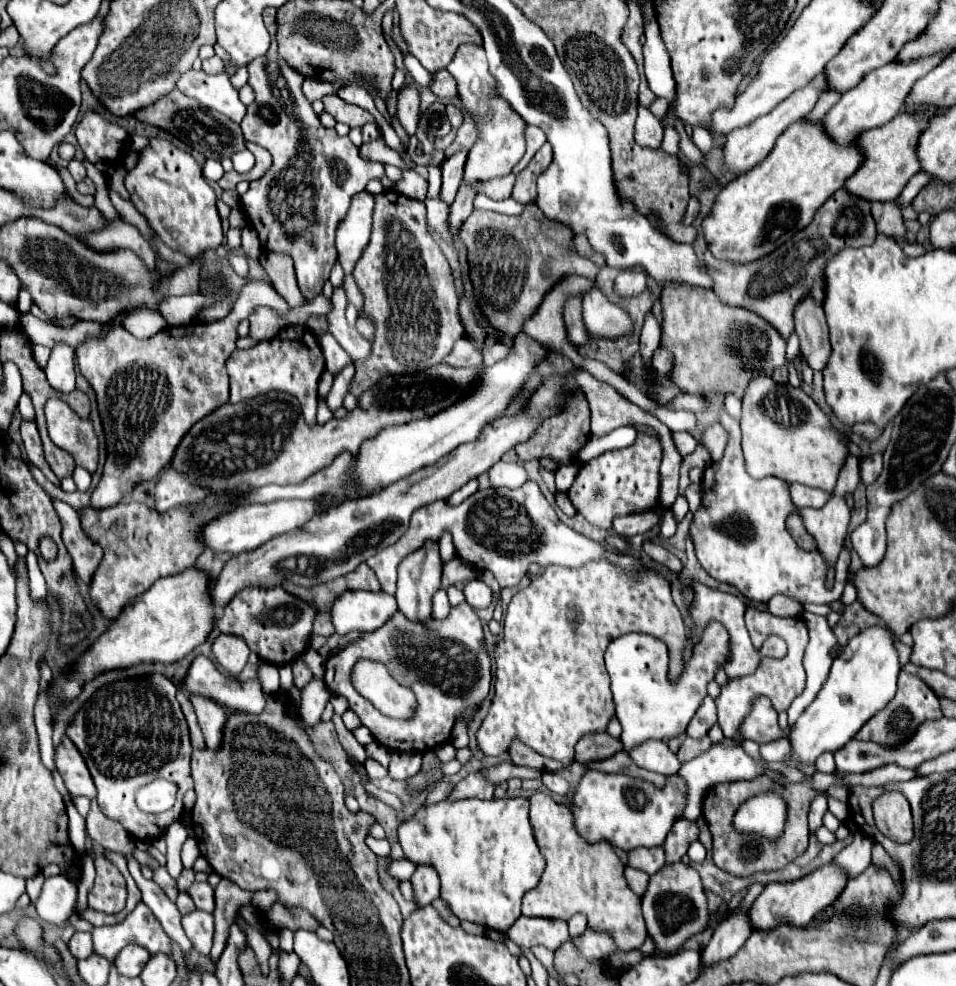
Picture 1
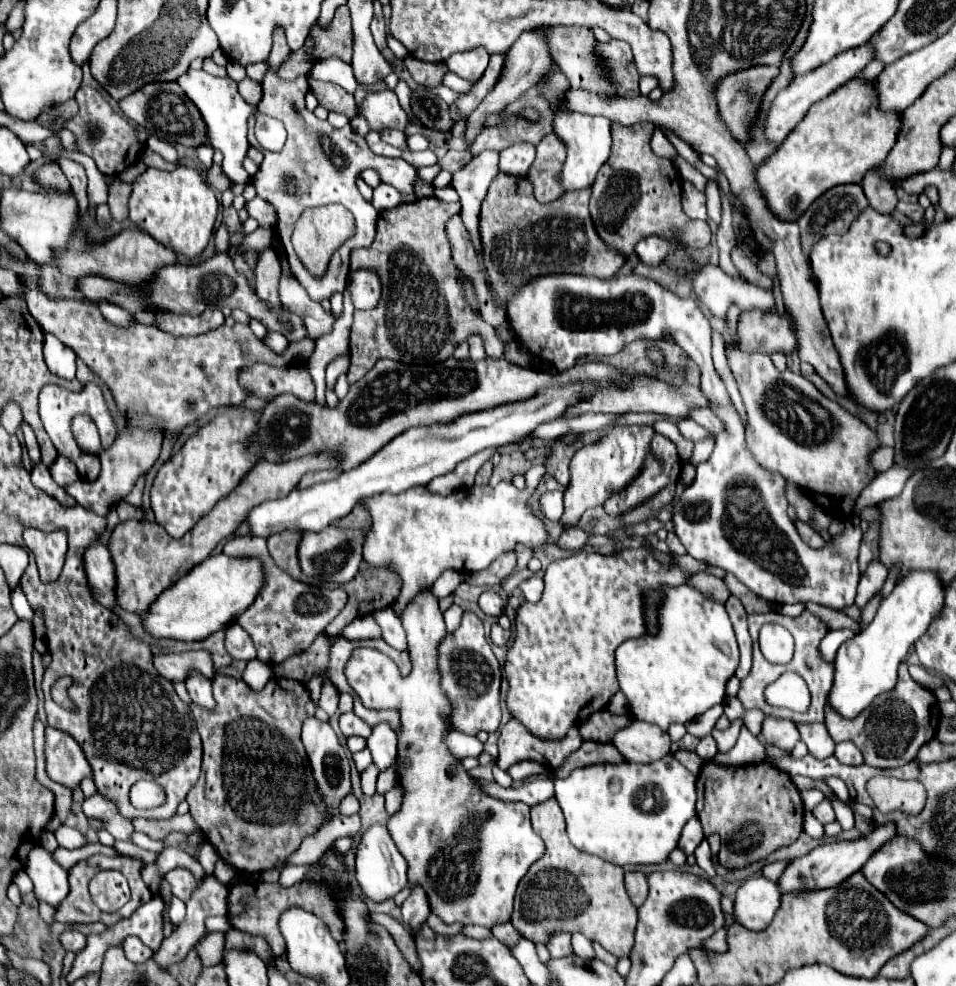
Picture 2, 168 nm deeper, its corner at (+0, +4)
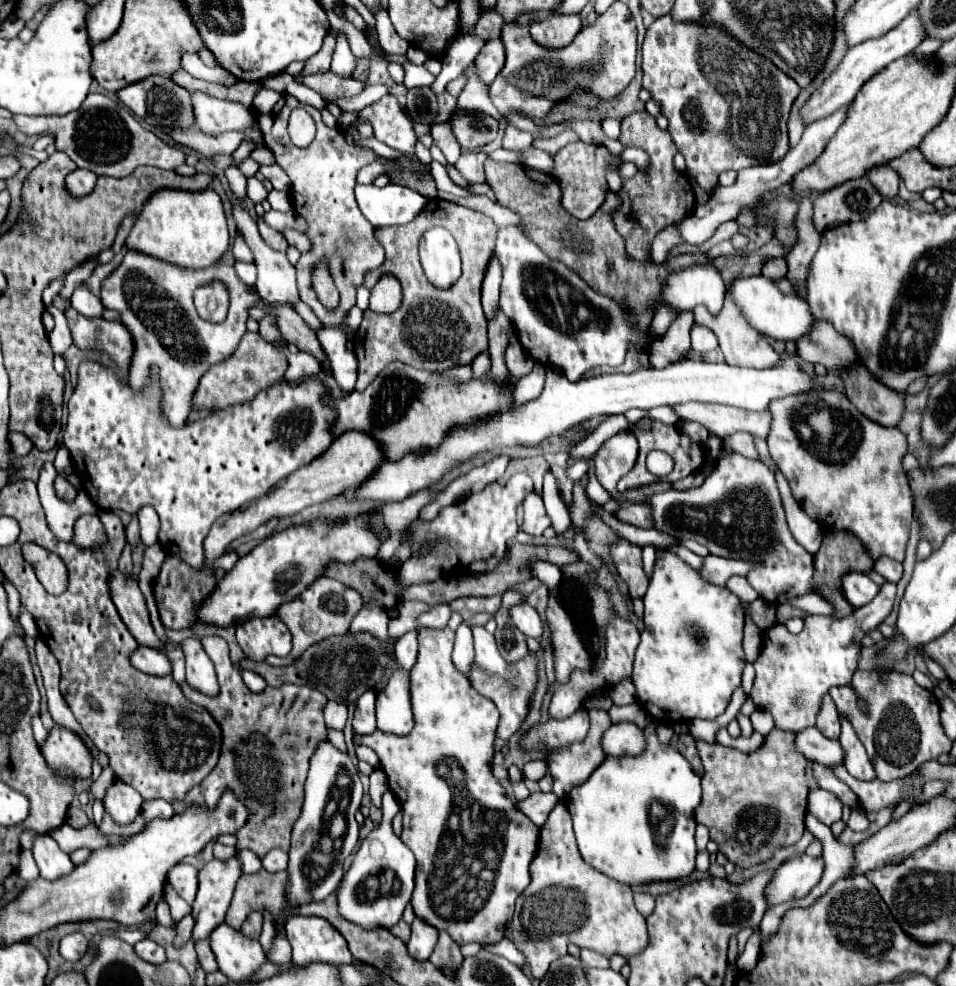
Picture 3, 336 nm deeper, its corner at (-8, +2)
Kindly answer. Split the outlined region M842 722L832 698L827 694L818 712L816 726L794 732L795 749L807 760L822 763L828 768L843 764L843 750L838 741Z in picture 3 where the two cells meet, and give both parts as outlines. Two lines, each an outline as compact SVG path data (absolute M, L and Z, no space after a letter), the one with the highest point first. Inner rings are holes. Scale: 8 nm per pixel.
M827 694L821 705L821 711L818 712L816 728L831 740L838 740L841 734L842 719L836 711L836 706L832 698Z
M815 726L804 727L794 732L795 749L807 760L822 765L843 764L843 750L838 740L831 740L822 735Z

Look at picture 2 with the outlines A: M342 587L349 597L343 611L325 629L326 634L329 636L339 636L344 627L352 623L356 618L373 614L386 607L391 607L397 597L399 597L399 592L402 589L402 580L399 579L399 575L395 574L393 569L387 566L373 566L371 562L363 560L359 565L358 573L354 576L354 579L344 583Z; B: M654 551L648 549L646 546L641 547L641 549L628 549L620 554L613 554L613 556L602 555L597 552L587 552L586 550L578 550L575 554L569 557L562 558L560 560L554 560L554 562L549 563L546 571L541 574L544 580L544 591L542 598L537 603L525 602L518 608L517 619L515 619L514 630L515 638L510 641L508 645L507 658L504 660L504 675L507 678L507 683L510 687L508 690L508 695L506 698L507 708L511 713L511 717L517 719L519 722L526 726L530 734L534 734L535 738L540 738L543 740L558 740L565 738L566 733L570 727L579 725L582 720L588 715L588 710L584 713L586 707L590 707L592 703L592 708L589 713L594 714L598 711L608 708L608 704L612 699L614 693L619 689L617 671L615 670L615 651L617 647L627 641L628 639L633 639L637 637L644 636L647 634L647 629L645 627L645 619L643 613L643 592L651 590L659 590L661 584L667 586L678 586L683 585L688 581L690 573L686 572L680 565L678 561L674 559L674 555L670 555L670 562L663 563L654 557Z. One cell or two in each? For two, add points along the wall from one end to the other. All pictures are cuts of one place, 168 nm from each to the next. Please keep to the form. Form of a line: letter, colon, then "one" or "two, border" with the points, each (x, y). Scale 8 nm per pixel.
A: one
B: one

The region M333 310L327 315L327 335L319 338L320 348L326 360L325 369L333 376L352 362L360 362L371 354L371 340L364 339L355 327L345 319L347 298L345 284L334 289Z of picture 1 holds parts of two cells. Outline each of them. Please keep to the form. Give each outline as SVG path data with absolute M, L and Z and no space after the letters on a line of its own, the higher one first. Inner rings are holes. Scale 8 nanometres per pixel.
M342 283L334 290L335 293L331 297L333 310L327 315L329 321L327 334L336 338L353 362L360 362L371 354L371 340L364 339L360 332L350 326L345 319L345 309L348 303L345 284Z
M327 334L320 337L319 342L326 360L325 369L333 376L338 375L338 372L342 371L343 367L353 362L340 343L336 341L336 338Z

